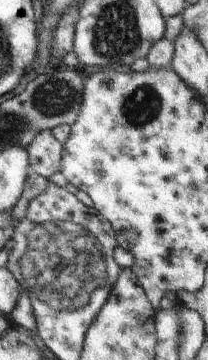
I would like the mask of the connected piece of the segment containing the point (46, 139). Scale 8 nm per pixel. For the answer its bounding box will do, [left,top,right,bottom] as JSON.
[27,131,63,179]

